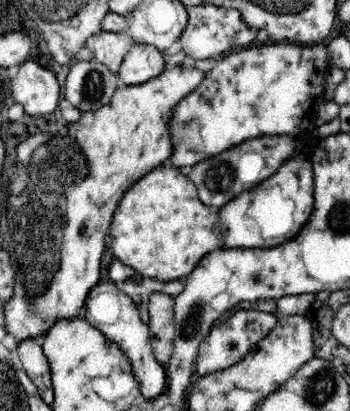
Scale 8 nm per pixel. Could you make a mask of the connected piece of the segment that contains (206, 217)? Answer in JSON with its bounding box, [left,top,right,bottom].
[110,165,224,282]

